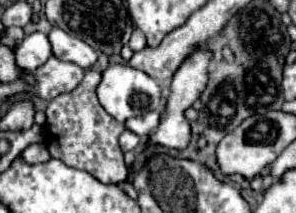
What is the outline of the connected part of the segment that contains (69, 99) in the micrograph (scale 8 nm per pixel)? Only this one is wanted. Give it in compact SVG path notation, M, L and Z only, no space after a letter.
M87 70L81 84L53 98L47 106L47 124L45 130L49 134L47 148L53 158L63 160L71 168L79 168L95 176L103 184L121 184L127 180L129 170L123 160L123 152L119 148L119 136L125 130L121 122L109 116L97 100L97 84L101 82L101 72Z

